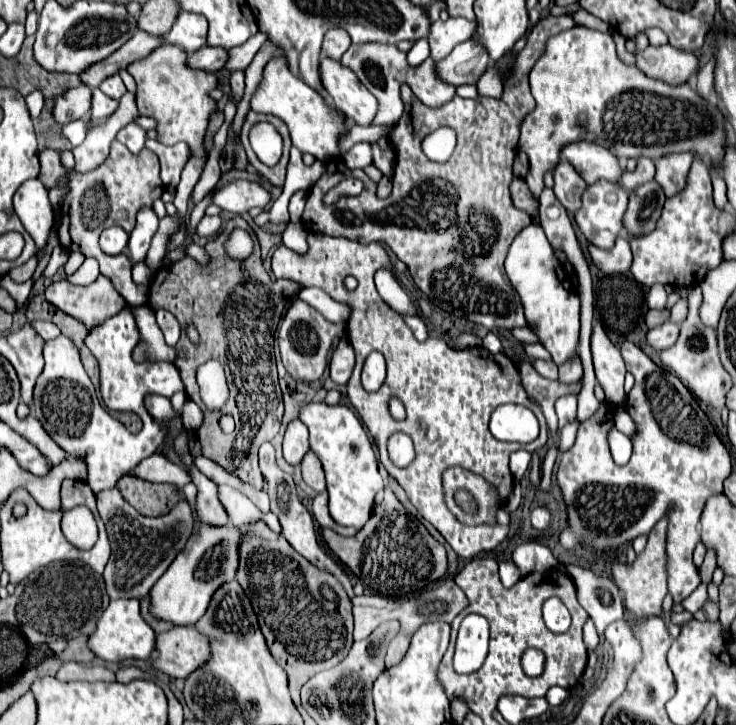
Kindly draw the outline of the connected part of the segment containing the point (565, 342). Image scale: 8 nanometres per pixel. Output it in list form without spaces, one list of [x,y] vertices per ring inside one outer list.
[[[532,223],[526,229],[522,229],[522,233],[518,233],[514,243],[510,245],[506,257],[506,275],[516,293],[520,295],[528,321],[534,325],[536,335],[540,337],[542,345],[550,351],[554,363],[562,365],[562,361],[574,357],[580,333],[578,291],[570,283],[570,277],[564,273],[564,269],[558,265],[552,245],[548,243],[544,229],[538,223]]]

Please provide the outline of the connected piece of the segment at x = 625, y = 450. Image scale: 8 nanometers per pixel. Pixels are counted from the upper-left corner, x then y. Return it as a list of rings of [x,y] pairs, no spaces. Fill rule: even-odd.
[[[612,427],[608,433],[608,443],[610,443],[610,451],[612,451],[616,465],[626,465],[632,455],[630,439],[624,433],[620,433],[616,427]]]

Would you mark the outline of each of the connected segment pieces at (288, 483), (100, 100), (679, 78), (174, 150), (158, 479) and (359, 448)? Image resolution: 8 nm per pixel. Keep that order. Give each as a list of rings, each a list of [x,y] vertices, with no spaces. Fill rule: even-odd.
[[[262,445],[262,447],[260,447],[260,469],[262,469],[264,477],[268,479],[270,509],[272,509],[272,513],[278,517],[278,521],[280,521],[280,525],[282,525],[282,533],[284,533],[284,537],[288,539],[288,543],[290,543],[302,557],[306,557],[312,565],[316,565],[318,569],[324,569],[324,571],[332,573],[334,577],[338,577],[340,583],[344,585],[346,593],[348,593],[348,595],[354,595],[348,573],[346,573],[346,571],[340,567],[340,563],[338,563],[338,561],[336,561],[336,559],[334,559],[334,557],[332,557],[332,555],[318,543],[316,529],[314,529],[314,519],[312,519],[310,511],[300,503],[300,499],[298,499],[298,495],[296,495],[296,485],[294,485],[294,481],[288,479],[290,475],[286,475],[284,471],[280,471],[280,469],[276,467],[274,447],[272,447],[272,445]],[[266,469],[270,469],[270,473],[268,473]]]
[[[94,89],[92,93],[94,95],[92,95],[92,111],[90,113],[94,119],[106,119],[118,109],[118,101],[106,97],[100,89]]]
[[[670,45],[646,47],[642,53],[636,53],[636,65],[652,79],[668,85],[684,85],[698,71],[698,57]]]
[[[148,139],[146,141],[146,147],[152,149],[158,159],[160,159],[160,167],[162,167],[162,181],[166,187],[176,187],[178,181],[180,181],[182,170],[188,157],[190,157],[190,149],[188,145],[174,145],[174,147],[168,147],[168,145],[162,145],[158,141],[152,141]]]
[[[154,453],[154,455],[146,457],[144,461],[140,461],[140,465],[130,469],[128,475],[134,475],[138,479],[146,479],[146,481],[152,481],[152,483],[174,483],[180,489],[186,483],[190,483],[190,473],[186,471],[186,467],[174,465],[158,453]]]
[[[308,403],[300,411],[300,419],[308,427],[310,448],[320,457],[326,473],[332,519],[340,525],[362,529],[364,523],[370,519],[374,495],[382,489],[376,453],[364,425],[346,405],[326,403]]]

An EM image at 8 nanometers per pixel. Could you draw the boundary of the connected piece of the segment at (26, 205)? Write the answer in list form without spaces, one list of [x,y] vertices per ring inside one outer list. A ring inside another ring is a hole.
[[[30,179],[22,183],[14,195],[14,209],[34,243],[44,249],[50,237],[50,229],[54,225],[54,211],[44,183],[40,179]]]

